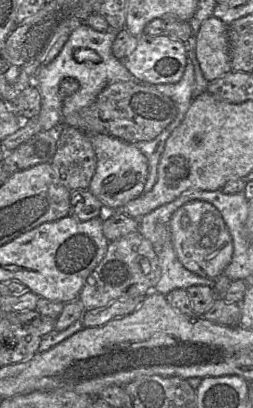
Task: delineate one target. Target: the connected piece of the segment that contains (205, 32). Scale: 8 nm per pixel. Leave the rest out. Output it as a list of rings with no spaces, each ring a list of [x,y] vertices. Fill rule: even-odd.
[[[215,16],[206,19],[196,35],[196,57],[203,76],[212,82],[230,72],[227,25]]]

